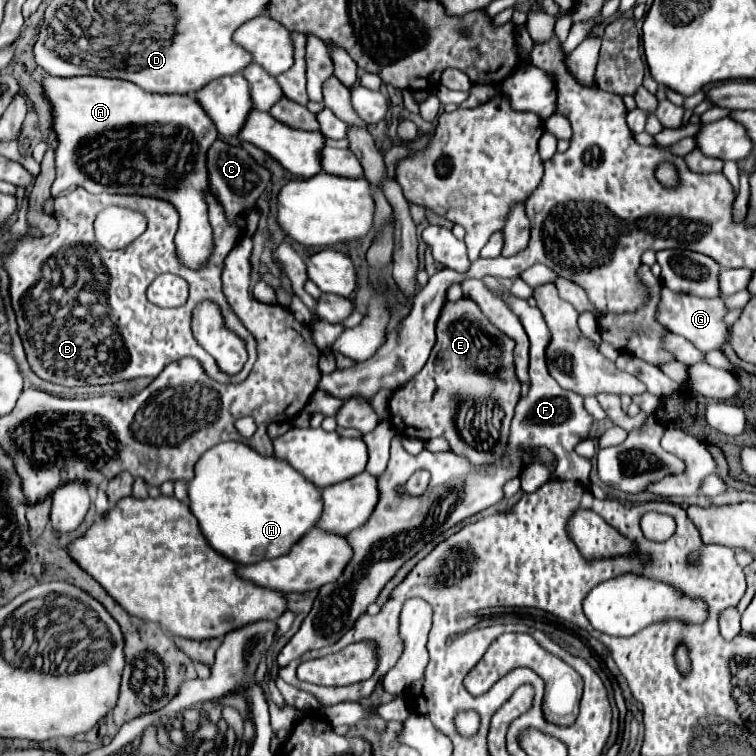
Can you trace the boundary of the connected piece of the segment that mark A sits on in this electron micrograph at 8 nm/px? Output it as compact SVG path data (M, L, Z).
M45 76L41 80L43 96L51 104L53 132L57 136L55 168L57 178L51 186L51 194L59 196L67 188L85 188L91 194L135 194L159 198L175 206L179 212L179 230L175 236L177 254L185 266L193 270L203 266L207 254L211 254L213 236L207 220L205 196L215 196L209 188L207 150L217 138L217 130L195 98L185 94L151 94L127 80L103 78L103 76L75 76L57 78Z

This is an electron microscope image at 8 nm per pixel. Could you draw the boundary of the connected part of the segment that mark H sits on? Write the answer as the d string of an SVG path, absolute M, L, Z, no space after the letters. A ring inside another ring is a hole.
M221 442L209 448L195 464L195 478L189 482L187 494L191 514L197 518L209 546L237 564L255 564L265 558L287 554L287 550L291 550L291 546L317 524L323 506L321 490L305 480L285 460L261 456L241 442Z

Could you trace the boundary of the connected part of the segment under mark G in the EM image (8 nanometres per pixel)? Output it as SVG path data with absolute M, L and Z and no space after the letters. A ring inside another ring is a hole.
M665 286L661 288L659 306L657 306L657 312L655 312L655 320L663 328L685 336L701 352L719 350L721 344L727 344L729 326L725 326L721 322L723 316L725 316L725 306L719 298L699 298L699 296L693 296L693 294L677 294L677 292L673 292Z

